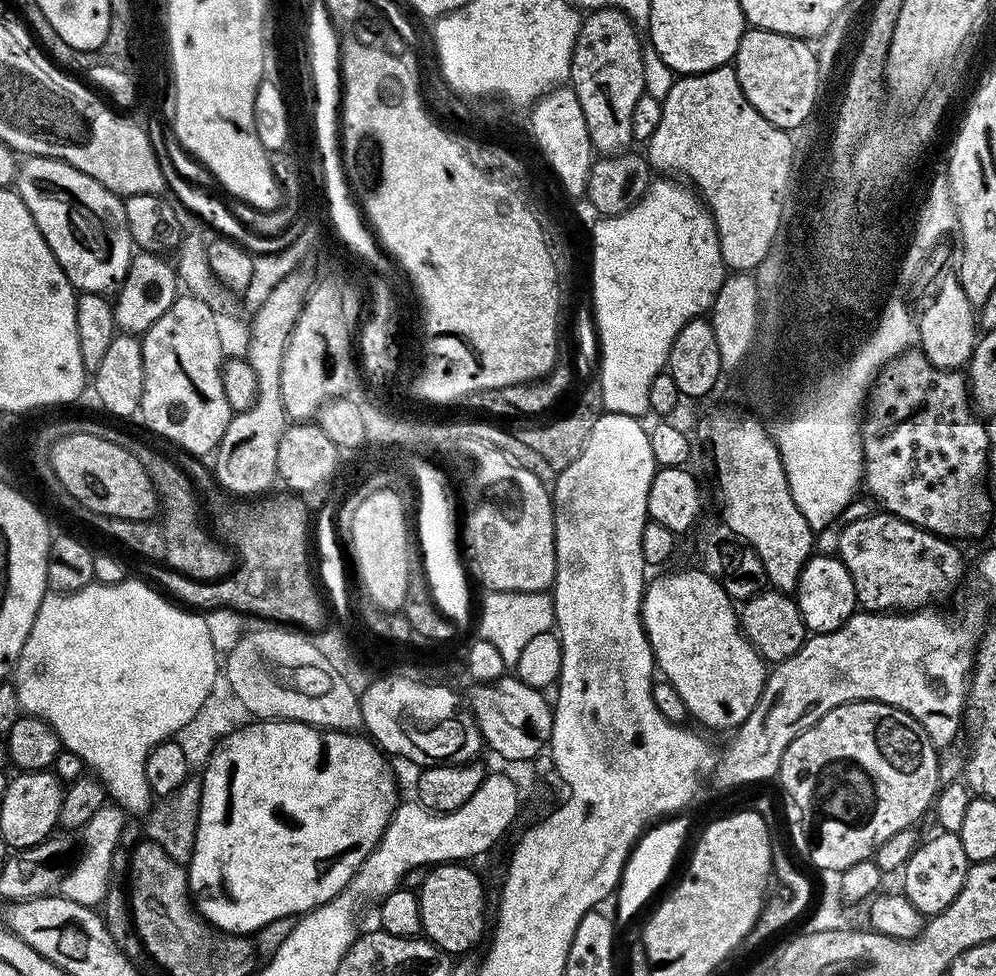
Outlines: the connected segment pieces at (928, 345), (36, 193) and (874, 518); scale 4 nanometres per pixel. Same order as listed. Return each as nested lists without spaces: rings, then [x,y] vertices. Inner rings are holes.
[[[945,275],[939,281],[940,289],[936,297],[920,312],[920,320],[915,321],[914,328],[918,333],[918,348],[934,366],[960,370],[972,357],[972,348],[978,339],[978,316],[974,307],[963,293],[957,277]]]
[[[49,156],[21,159],[16,170],[14,191],[22,198],[26,210],[30,210],[42,238],[46,238],[46,246],[50,246],[58,266],[62,266],[66,278],[77,293],[89,292],[111,297],[120,291],[134,255],[132,235],[128,229],[124,200],[121,197],[106,190],[102,182],[94,182],[90,174],[82,174],[82,170],[74,170],[74,166]]]
[[[883,510],[843,525],[837,538],[838,559],[850,570],[857,605],[866,612],[919,610],[946,599],[964,576],[964,556],[956,548],[953,541]]]

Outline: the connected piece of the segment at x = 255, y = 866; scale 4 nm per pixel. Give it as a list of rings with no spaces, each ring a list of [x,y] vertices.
[[[261,720],[246,725],[230,733],[216,745],[202,772],[201,808],[198,818],[196,845],[192,860],[186,865],[188,870],[188,891],[194,907],[213,929],[224,934],[248,934],[259,928],[267,929],[275,920],[287,916],[297,916],[329,904],[340,895],[350,878],[366,862],[366,858],[376,848],[382,838],[393,812],[398,807],[396,800],[396,776],[392,773],[389,757],[371,739],[350,732],[337,732],[315,728],[313,724],[303,724],[293,720]]]

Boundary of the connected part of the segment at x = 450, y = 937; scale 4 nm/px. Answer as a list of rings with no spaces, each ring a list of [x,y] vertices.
[[[449,862],[446,864],[437,864],[429,867],[427,871],[423,873],[424,881],[421,882],[420,888],[418,887],[418,895],[420,897],[420,913],[422,914],[422,932],[427,939],[431,940],[437,948],[441,948],[444,952],[449,954],[468,954],[473,951],[472,947],[479,942],[480,939],[485,939],[486,928],[484,932],[484,884],[480,881],[480,876],[476,872],[471,872],[469,865],[464,862]]]

